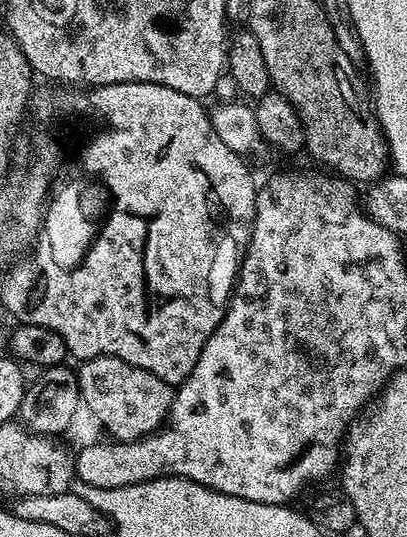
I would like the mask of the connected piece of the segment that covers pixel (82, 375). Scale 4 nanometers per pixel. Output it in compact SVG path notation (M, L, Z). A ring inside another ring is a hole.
M97 356L83 360L76 368L79 394L85 411L110 432L115 441L140 440L167 423L175 389L156 374L140 370L115 356ZM87 408L87 410L86 410Z

